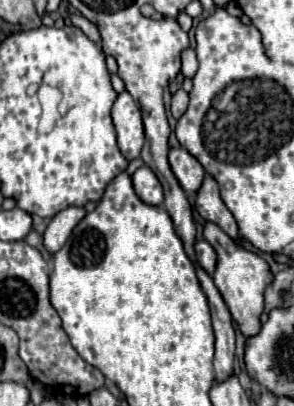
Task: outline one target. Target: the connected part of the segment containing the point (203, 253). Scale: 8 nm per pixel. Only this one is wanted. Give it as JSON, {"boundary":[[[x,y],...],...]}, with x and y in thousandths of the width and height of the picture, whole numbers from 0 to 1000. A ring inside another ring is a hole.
{"boundary":[[[673,594],[660,613],[667,613],[673,653],[680,653],[707,677],[721,677],[728,663],[735,663],[735,643],[741,643],[728,608],[721,608],[707,594]]]}

